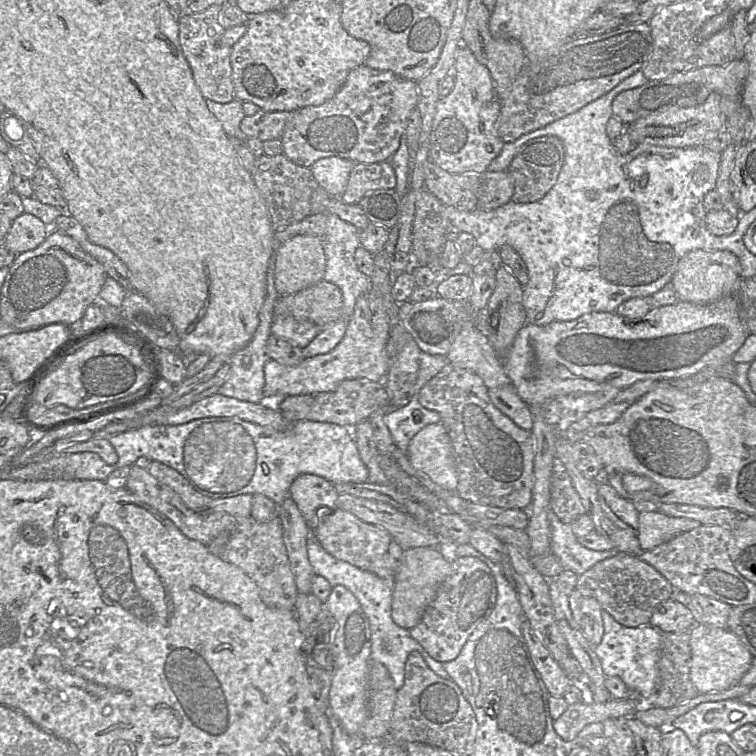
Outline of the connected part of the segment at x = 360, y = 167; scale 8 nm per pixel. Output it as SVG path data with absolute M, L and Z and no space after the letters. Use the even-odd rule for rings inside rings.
M390 160L355 163L341 199L348 204L358 204L366 193L378 189L395 189L396 183L395 170Z

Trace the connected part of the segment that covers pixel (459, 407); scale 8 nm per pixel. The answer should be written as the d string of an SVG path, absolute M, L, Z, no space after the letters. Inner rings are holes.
M449 363L421 391L423 407L438 412L450 438L456 463L458 486L456 493L463 499L503 509L528 508L532 502L534 485L534 438L531 431L518 427L491 402L488 388L472 371Z

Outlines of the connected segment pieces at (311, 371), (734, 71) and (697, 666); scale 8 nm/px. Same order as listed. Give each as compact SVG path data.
M369 293L361 295L354 314L348 320L342 341L329 353L305 358L297 366L282 365L269 359L264 366L264 397L315 395L334 391L346 379L367 379L373 382L385 381L390 367L387 342L379 338L372 324Z
M736 58L733 61L729 62L728 64L724 65L724 66L704 66L704 67L697 68L697 69L694 69L694 70L689 70L689 71L684 71L684 72L675 72L665 79L658 80L658 81L647 81L646 84L644 84L640 87L633 88L633 89L630 89L630 90L625 90L625 91L622 91L621 93L619 93L614 98L614 100L612 102L613 116L618 118L624 125L630 125L633 122L635 122L636 120L638 120L639 118L642 118L642 117L645 117L645 116L648 116L648 115L651 115L651 114L666 111L668 108L670 108L672 106L692 107L692 106L700 105L707 99L707 97L711 93L716 92L721 97L721 100L720 100L721 127L718 130L717 134L712 139L708 140L702 146L695 146L695 147L704 147L708 150L722 153L730 145L742 145L745 142L747 142L747 122L750 118L750 112L749 112L749 109L742 103L742 99L741 99L742 88L743 88L743 84L744 84L744 81L745 81L747 75L748 75L748 63L742 58Z
M695 624L690 629L690 680L699 694L723 691L739 684L748 671L752 654L728 628Z

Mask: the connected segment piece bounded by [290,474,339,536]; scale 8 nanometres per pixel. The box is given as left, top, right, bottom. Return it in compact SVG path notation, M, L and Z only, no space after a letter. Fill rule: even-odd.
M302 474L298 476L291 484L290 486L290 496L296 503L297 507L301 511L303 517L306 520L306 523L311 531L311 536L312 536L312 531L316 529L318 525L318 516L317 516L317 509L321 507L328 507L330 509L337 509L337 498L339 494L337 493L334 484L329 482L323 477L313 475L313 474Z

